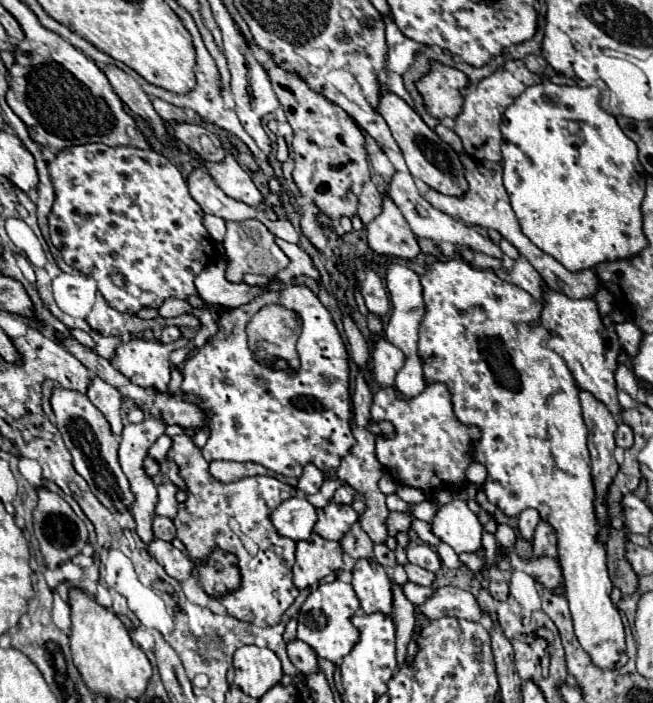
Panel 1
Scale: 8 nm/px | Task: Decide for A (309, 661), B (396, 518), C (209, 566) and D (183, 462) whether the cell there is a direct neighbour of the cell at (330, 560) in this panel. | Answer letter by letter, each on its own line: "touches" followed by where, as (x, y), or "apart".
A: apart
B: apart
C: apart
D: touches (292, 567)

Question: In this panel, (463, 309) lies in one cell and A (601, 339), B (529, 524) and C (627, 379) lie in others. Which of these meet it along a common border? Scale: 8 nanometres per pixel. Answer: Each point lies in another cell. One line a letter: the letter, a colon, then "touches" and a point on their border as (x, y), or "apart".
A: touches (553, 349)
B: touches (531, 507)
C: apart

